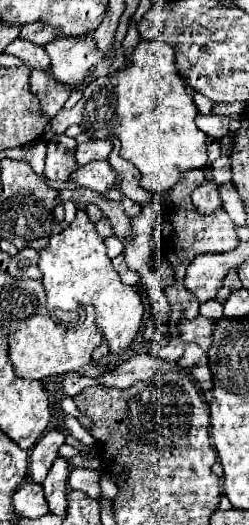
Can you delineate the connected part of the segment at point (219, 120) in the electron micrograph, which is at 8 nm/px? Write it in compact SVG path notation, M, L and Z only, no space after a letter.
M197 115L197 125L203 129L203 133L209 133L211 137L223 137L229 131L229 117L221 115Z

